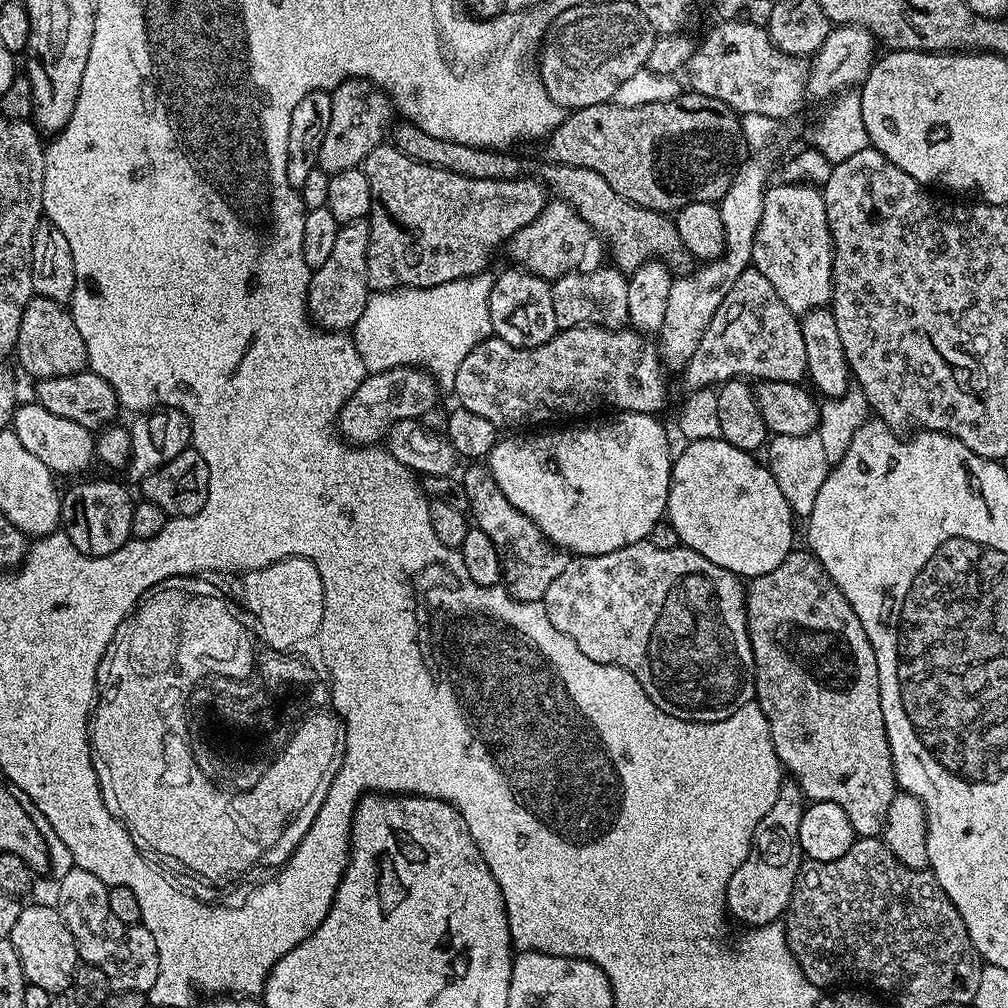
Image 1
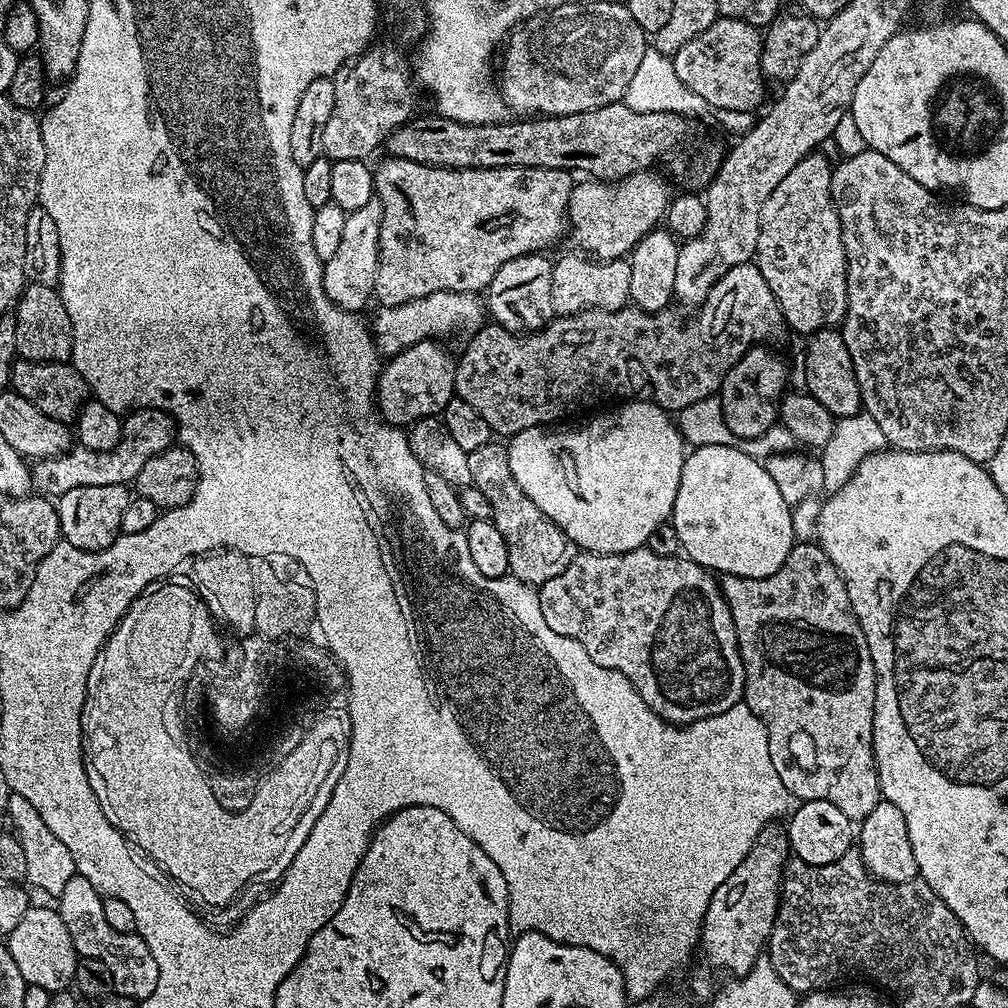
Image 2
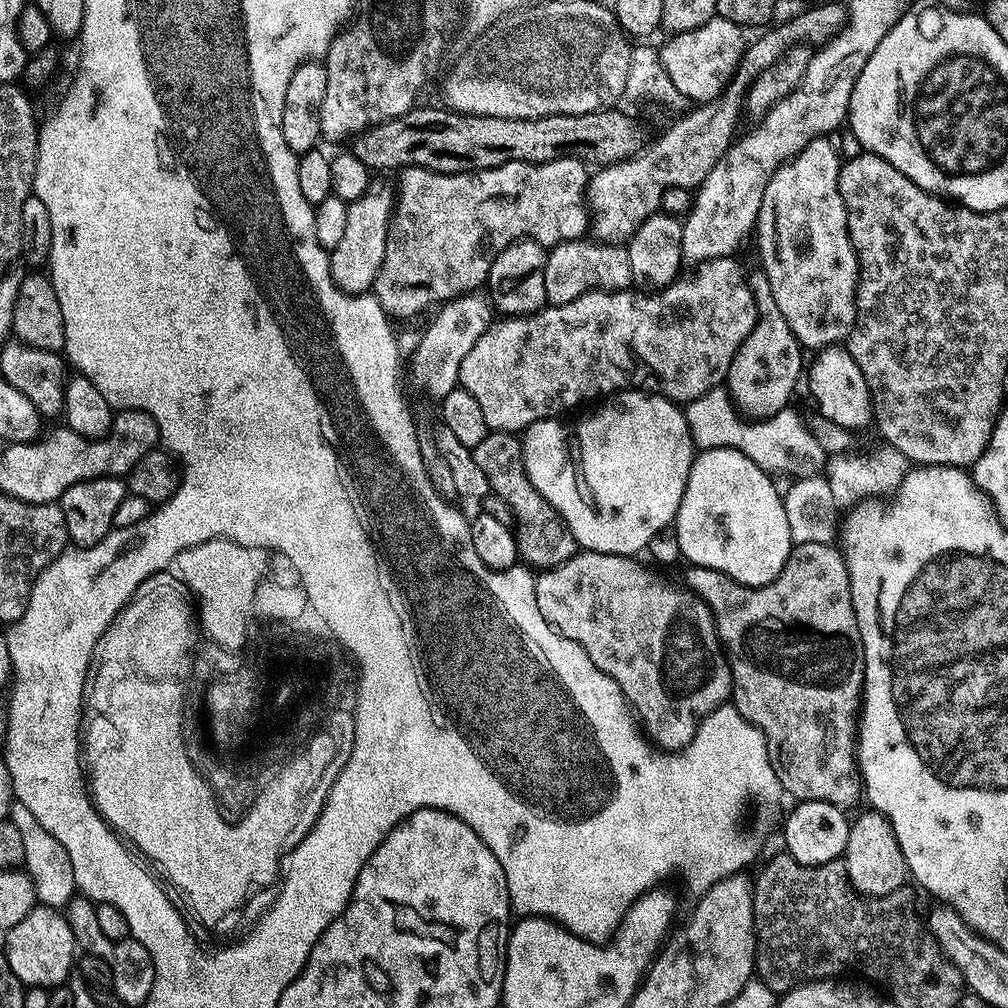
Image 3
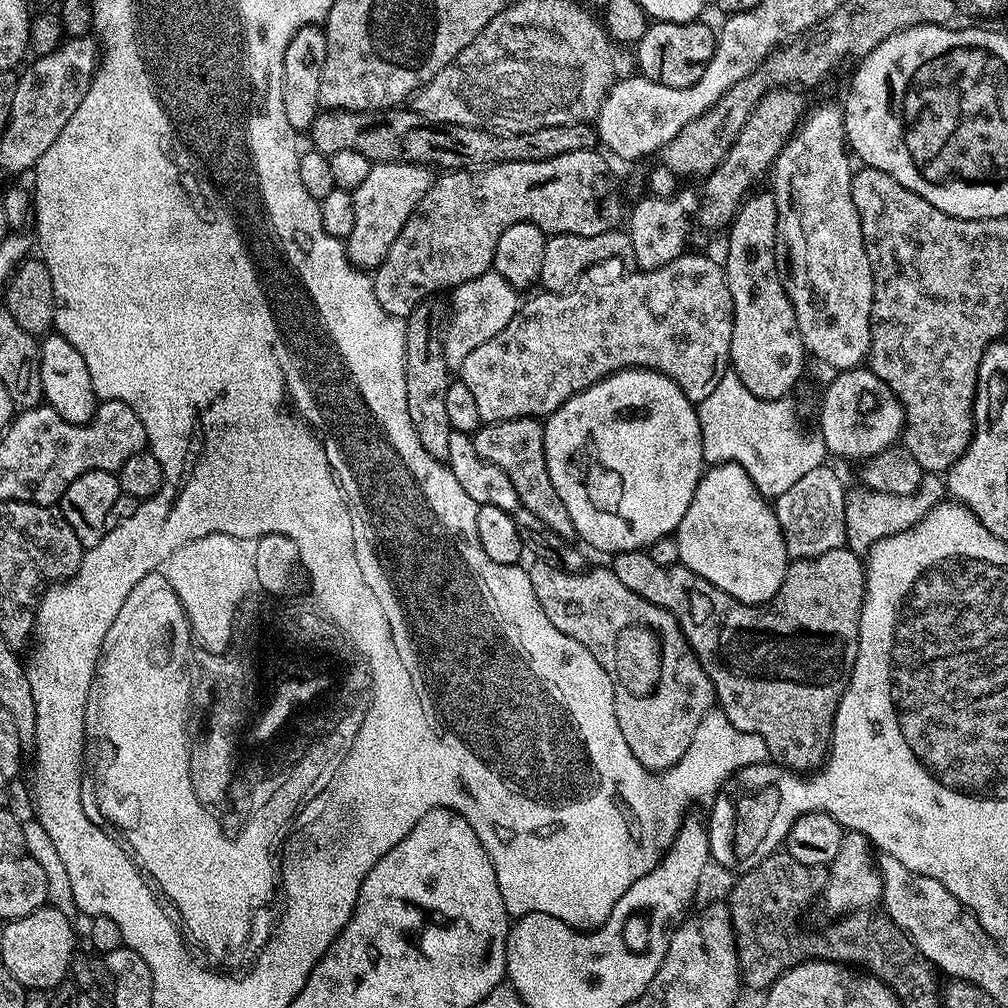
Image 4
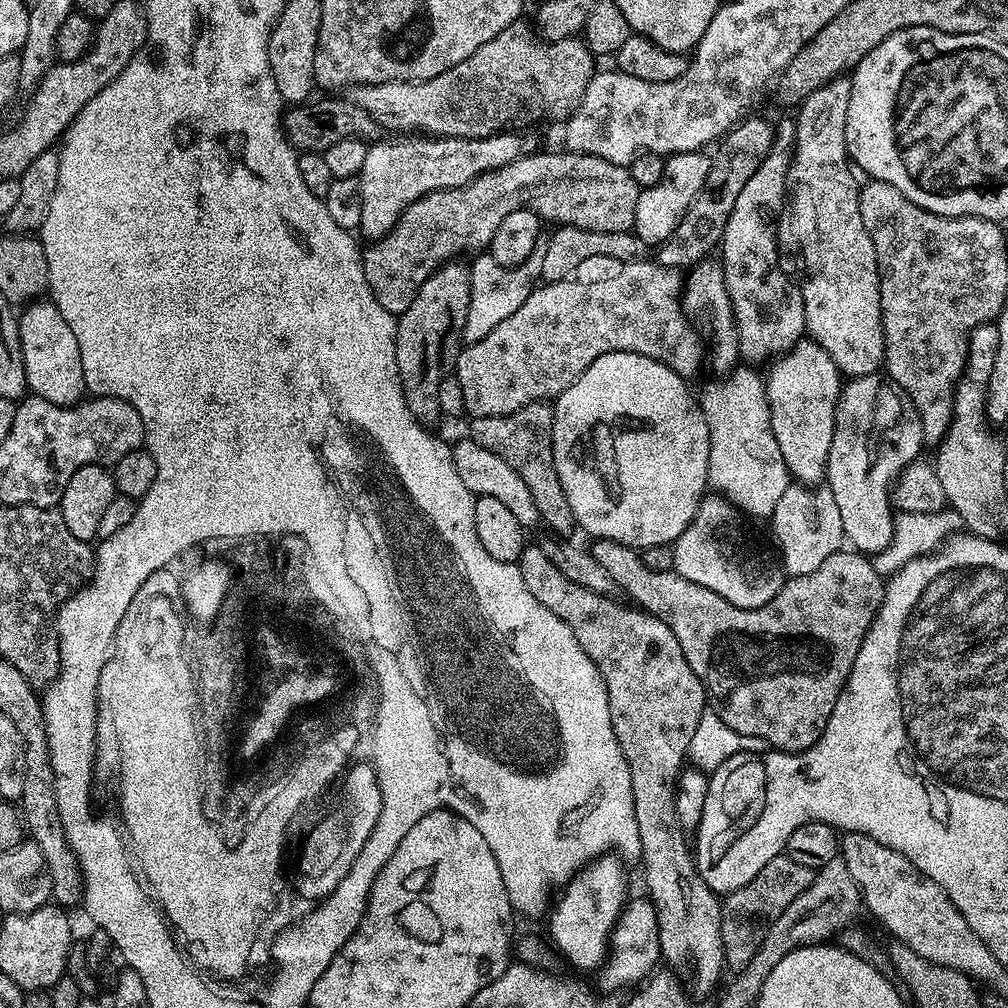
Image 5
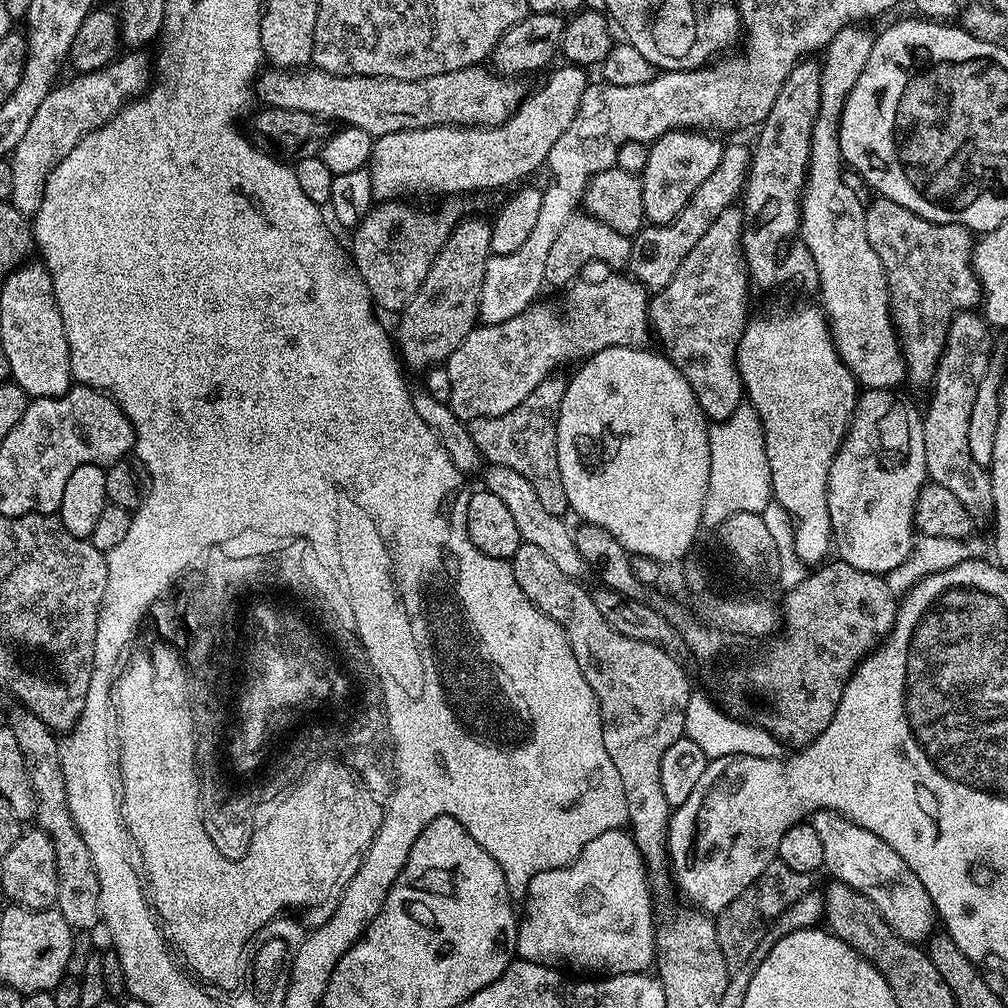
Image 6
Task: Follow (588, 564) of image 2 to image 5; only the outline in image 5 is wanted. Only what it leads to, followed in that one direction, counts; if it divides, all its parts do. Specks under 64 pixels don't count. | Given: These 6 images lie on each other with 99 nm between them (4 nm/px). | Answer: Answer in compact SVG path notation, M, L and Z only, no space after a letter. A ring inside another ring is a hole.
M538 546L525 547L524 553L520 555L518 563L520 565L520 573L522 574L522 582L526 582L526 590L530 590L530 594L534 594L534 598L538 598L538 602L542 606L546 606L546 610L550 610L550 614L558 614L558 618L562 618L562 622L566 622L566 626L570 626L570 630L574 630L574 638L578 638L582 650L586 650L586 654L590 654L590 658L596 663L604 679L604 685L608 691L608 701L610 702L610 722L612 723L612 729L618 738L618 746L622 746L622 754L630 766L630 782L632 783L632 793L634 794L634 818L638 822L638 838L640 839L639 863L641 865L644 864L644 884L648 887L648 892L646 892L647 899L652 901L658 914L660 954L663 963L669 969L675 970L683 977L686 981L687 991L693 997L708 996L712 991L715 993L717 991L716 983L719 982L720 975L726 972L724 947L722 946L722 926L720 925L720 906L722 900L717 893L710 890L710 886L706 886L704 879L696 873L696 861L693 849L690 847L689 841L688 844L684 841L686 830L678 822L678 814L674 814L676 777L680 775L682 769L685 767L690 738L694 738L694 730L698 730L698 722L702 718L704 711L706 711L704 684L696 677L694 670L690 670L690 666L682 654L682 646L678 646L678 638L674 638L670 626L666 626L666 622L662 622L657 616L652 616L649 612L645 612L636 606L627 606L628 608L616 606L614 604L616 602L613 599L594 594L590 590L586 590L586 586L578 586L578 582L570 582L570 578L566 578L566 574L562 574L562 570L558 570L558 566L554 566L554 562L550 562L550 558L546 558L546 554Z

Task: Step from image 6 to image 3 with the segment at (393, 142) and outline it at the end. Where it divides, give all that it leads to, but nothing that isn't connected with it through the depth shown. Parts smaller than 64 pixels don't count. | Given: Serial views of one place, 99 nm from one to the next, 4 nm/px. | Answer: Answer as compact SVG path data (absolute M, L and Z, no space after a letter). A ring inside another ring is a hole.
M376 178L368 185L366 194L362 194L362 198L349 203L346 231L339 240L338 246L331 249L328 258L332 277L343 292L364 294L375 285L378 270L382 270L382 262L386 258L386 238L397 197L398 192L393 185L391 188L386 181Z

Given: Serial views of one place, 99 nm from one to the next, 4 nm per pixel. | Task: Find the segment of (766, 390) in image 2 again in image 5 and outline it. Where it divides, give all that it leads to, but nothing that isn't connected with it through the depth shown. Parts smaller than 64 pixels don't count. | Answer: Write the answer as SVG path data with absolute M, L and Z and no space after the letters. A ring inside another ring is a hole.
M788 118L775 125L772 133L772 145L758 170L750 174L746 187L738 193L734 201L734 210L730 210L730 222L724 227L724 237L718 245L718 256L724 265L726 288L736 319L736 333L740 355L745 361L771 361L789 352L805 335L804 294L799 283L791 284L786 273L780 269L780 260L776 257L776 223L780 220L780 211L785 211L788 195L788 171L792 165L792 148L796 144L796 121Z

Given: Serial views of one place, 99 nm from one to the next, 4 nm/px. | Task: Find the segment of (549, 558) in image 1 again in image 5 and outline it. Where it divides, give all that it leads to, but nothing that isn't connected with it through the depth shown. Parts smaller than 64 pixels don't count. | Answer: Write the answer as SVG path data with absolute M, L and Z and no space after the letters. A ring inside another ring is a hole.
M539 400L505 416L473 416L470 438L518 470L518 478L530 486L530 495L534 498L534 506L538 506L541 521L556 531L553 533L568 538L577 522L570 510L570 502L566 502L566 490L562 490L562 482L558 482L558 470L554 466L552 409L551 403Z

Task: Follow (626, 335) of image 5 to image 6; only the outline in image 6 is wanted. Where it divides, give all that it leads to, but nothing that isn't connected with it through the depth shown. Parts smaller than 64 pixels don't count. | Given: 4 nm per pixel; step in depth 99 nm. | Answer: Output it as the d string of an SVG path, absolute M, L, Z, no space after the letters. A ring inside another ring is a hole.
M608 274L605 280L588 280L585 284L573 282L549 300L540 298L531 308L522 310L522 314L514 314L514 318L506 318L506 322L497 324L481 323L473 328L470 334L450 354L446 362L450 374L450 398L448 405L459 420L477 420L483 416L501 416L514 406L518 406L538 386L553 375L559 364L568 364L571 360L583 362L588 357L607 348L643 348L650 340L650 319L648 306L649 289L639 280L628 274Z

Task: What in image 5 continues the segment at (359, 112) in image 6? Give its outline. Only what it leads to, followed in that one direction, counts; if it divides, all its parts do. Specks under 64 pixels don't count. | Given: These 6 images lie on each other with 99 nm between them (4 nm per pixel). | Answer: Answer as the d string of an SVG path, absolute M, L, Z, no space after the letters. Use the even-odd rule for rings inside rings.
M517 22L506 26L506 30L502 30L502 34L498 34L490 42L486 42L486 46L478 46L478 50L474 50L474 54L470 54L470 58L458 62L458 66L454 66L434 78L429 80L395 80L394 82L382 82L381 84L358 84L355 88L351 89L350 99L353 103L360 106L362 110L368 112L372 121L381 129L393 128L396 131L393 133L396 134L431 134L433 137L465 136L466 138L482 138L483 136L495 136L500 132L519 129L521 127L519 124L528 124L531 120L544 120L547 116L552 120L561 119L560 121L563 121L571 116L582 102L582 98L586 94L586 86L591 82L594 73L597 71L597 61L583 39L569 38L545 42L534 31L531 23L524 23Z

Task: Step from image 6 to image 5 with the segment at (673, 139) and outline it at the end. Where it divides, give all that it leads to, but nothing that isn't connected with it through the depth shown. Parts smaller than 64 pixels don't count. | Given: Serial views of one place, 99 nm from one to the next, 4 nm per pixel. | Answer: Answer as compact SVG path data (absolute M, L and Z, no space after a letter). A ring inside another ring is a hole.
M707 151L673 152L664 161L662 178L654 182L654 186L642 188L638 194L638 206L634 210L634 232L640 237L641 245L658 246L678 230L678 222L690 210L694 198L702 190L706 182L706 174L710 174L712 156Z

